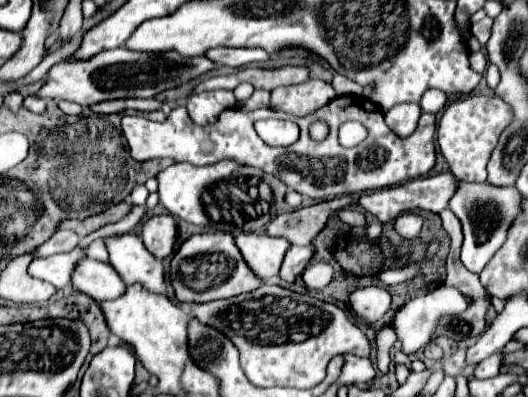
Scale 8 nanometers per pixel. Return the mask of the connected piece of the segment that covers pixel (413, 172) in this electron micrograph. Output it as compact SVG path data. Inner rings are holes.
M338 96L330 104L326 104L324 108L320 108L320 110L316 110L316 112L304 116L304 118L300 118L300 116L284 116L284 114L280 114L276 110L270 110L270 108L268 110L254 110L254 112L244 112L240 108L228 108L218 116L218 120L214 124L208 124L208 126L202 126L202 128L190 118L188 110L184 106L180 106L180 108L174 108L164 122L152 122L152 120L146 120L142 116L124 116L122 118L122 132L124 132L126 140L128 140L130 156L134 160L142 162L142 160L152 160L152 158L172 158L176 162L188 162L188 164L194 164L194 166L206 166L206 164L214 164L214 162L224 160L224 158L234 158L240 164L248 164L248 166L260 168L264 172L276 174L290 188L294 188L296 192L306 194L310 198L334 198L334 196L342 196L342 194L356 194L356 192L366 192L366 190L378 190L378 188L386 188L386 186L404 184L406 180L424 176L436 162L436 152L434 152L436 150L436 144L434 144L436 120L434 120L434 114L422 114L416 132L402 140L400 136L396 136L386 126L383 113L376 104L372 104L370 100L364 98L364 108L360 108L352 96ZM272 116L282 116L282 118L290 118L292 122L296 122L300 126L298 142L294 142L294 144L290 144L286 148L274 148L274 146L264 144L262 138L254 132L254 120L272 118ZM314 120L326 120L330 124L330 128L332 128L330 136L326 140L322 140L322 142L314 142L310 138L310 134L308 134L308 126ZM348 120L358 120L368 128L368 138L356 148L342 148L340 142L338 142L338 126L342 122L348 122Z

